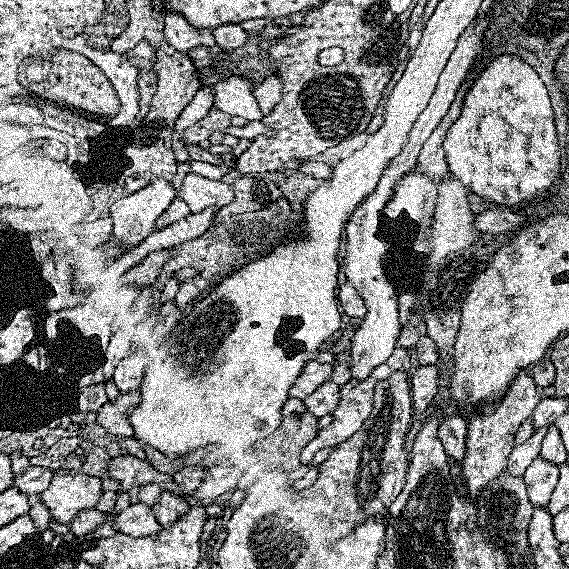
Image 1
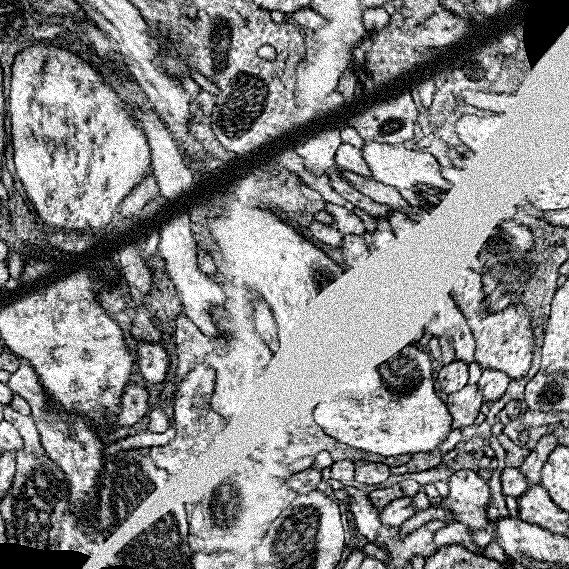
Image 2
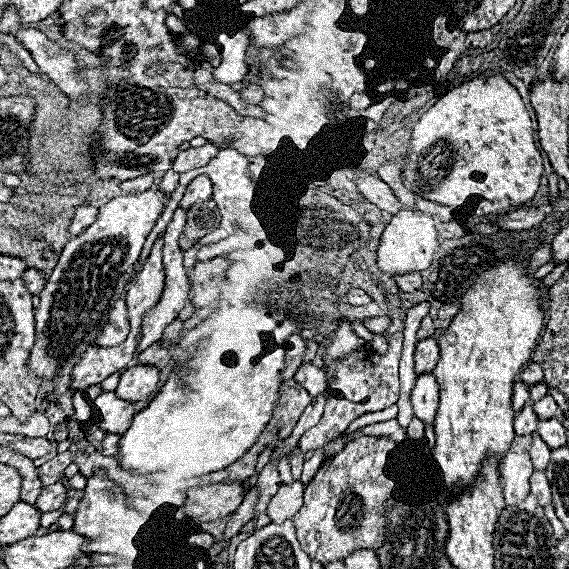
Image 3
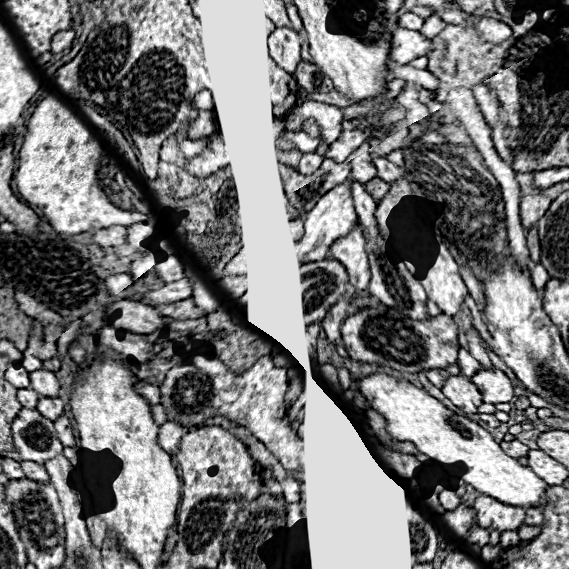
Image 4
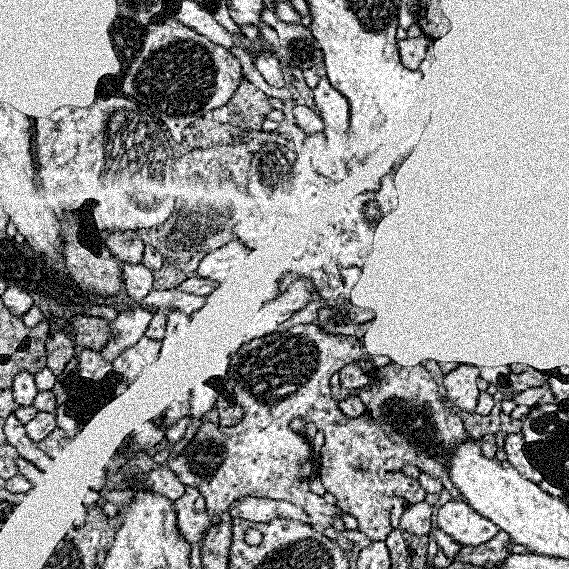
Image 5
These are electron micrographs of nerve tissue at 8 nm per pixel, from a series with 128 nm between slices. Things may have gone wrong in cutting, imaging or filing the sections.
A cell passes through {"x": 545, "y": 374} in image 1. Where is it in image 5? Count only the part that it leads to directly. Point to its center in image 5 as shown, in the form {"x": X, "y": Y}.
{"x": 60, "y": 349}

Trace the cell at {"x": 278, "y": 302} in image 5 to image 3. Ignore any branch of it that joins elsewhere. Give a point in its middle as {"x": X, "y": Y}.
{"x": 238, "y": 199}

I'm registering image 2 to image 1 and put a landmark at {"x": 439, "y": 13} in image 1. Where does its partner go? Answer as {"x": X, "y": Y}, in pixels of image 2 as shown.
{"x": 128, "y": 9}

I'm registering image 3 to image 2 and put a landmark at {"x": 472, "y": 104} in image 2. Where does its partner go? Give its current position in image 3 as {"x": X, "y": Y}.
{"x": 65, "y": 154}

